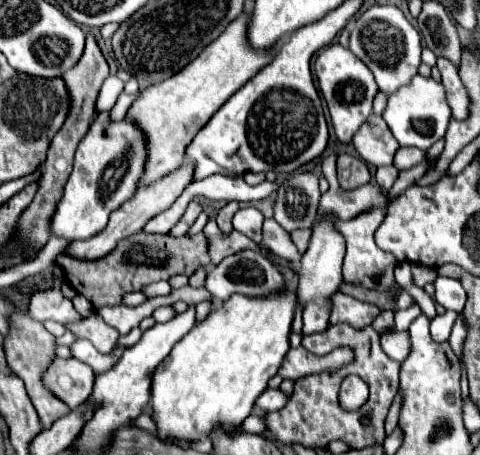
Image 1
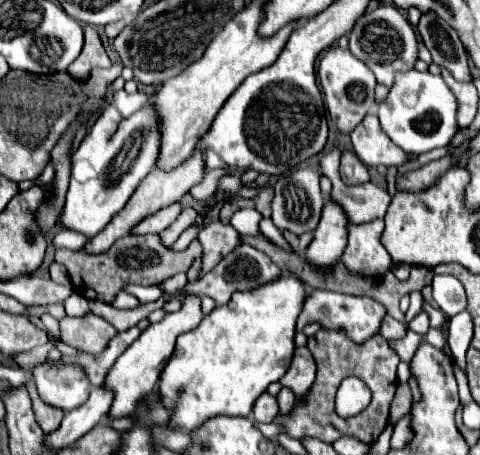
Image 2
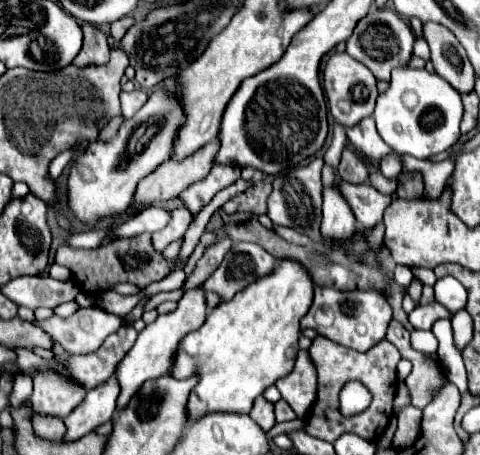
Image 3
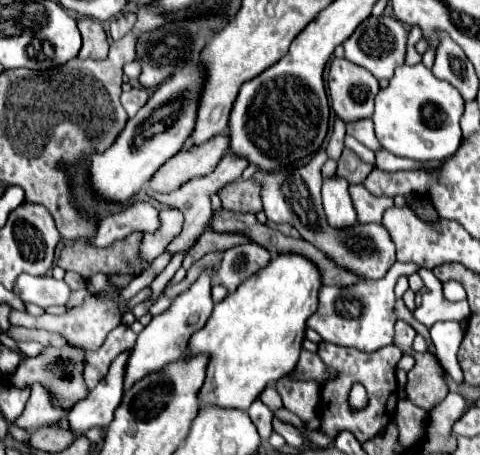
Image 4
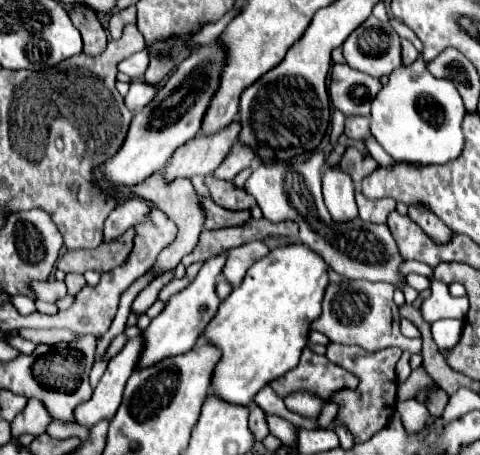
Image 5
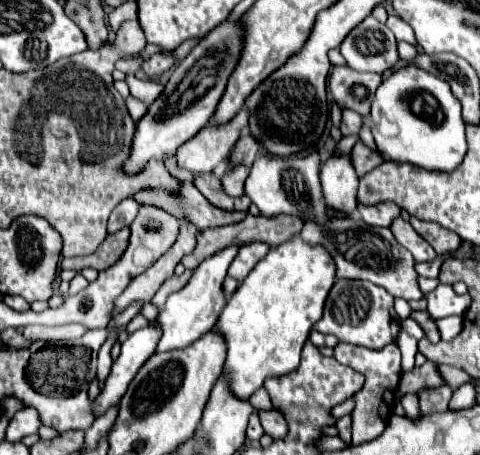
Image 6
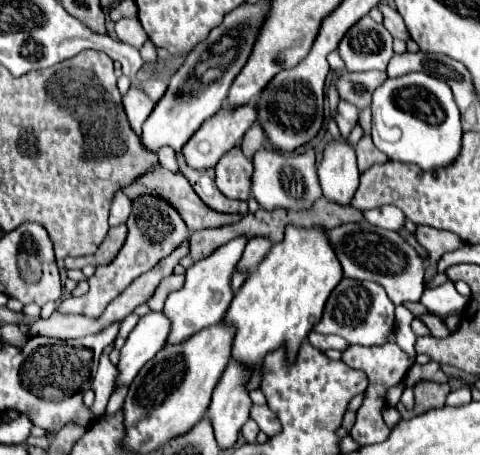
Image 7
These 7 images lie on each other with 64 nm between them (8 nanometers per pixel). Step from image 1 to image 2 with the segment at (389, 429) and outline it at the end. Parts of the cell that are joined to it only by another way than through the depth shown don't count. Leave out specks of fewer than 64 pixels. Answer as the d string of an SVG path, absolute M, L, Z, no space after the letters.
M401 361L397 368L397 373L399 372L406 372L406 375L404 377L399 376L399 388L396 389L390 406L388 424L393 426L400 418L402 418L402 416L406 415L410 411L413 403L411 390L408 384L410 363Z

